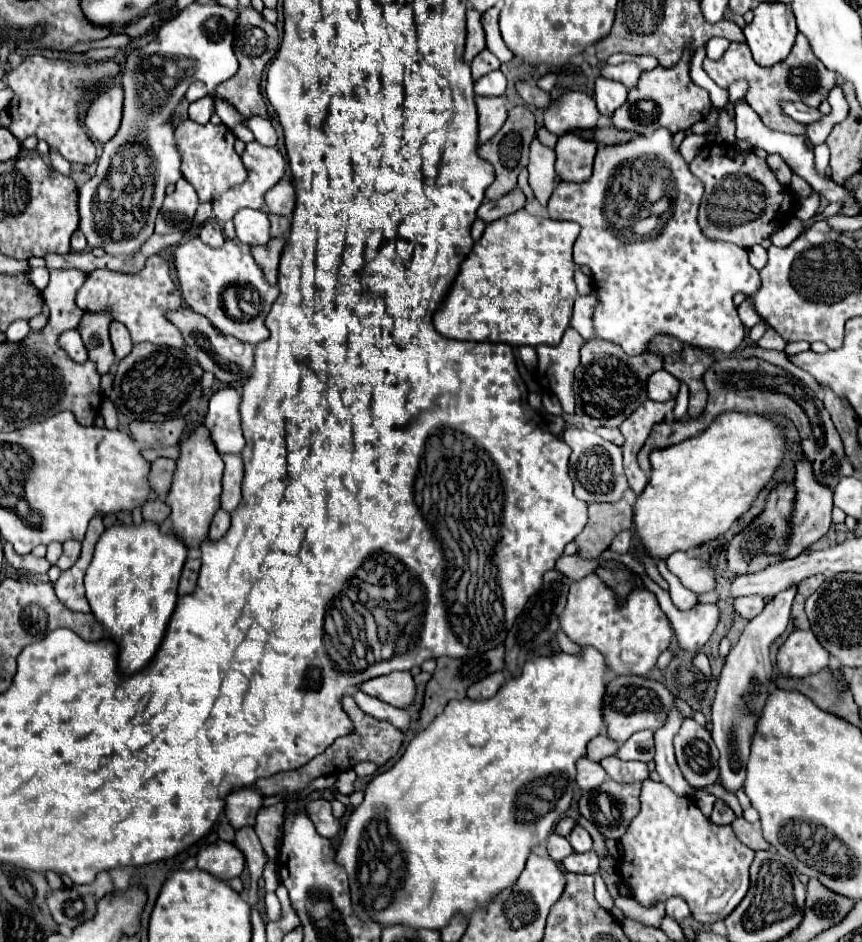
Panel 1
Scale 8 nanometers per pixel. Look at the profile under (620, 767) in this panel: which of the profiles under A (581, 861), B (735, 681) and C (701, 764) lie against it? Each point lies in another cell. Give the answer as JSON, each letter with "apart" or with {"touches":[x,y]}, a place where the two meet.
{"A":"apart","B":"apart","C":"apart"}

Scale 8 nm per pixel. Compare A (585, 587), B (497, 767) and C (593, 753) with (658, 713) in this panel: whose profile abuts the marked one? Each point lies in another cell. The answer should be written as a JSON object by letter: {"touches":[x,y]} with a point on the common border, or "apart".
{"A":{"touches":[630,674]},"B":{"touches":[603,704]},"C":{"touches":[611,738]}}

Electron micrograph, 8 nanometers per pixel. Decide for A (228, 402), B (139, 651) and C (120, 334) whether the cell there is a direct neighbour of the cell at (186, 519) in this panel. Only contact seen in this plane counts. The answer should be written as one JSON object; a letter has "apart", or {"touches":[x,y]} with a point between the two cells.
{"A":{"touches":[212,438]},"B":{"touches":[179,537]},"C":"apart"}

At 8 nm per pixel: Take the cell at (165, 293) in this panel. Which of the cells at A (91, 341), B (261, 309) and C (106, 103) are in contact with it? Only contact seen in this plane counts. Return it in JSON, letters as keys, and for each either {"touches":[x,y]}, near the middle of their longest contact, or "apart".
{"A":{"touches":[101,310]},"B":{"touches":[180,294]},"C":"apart"}

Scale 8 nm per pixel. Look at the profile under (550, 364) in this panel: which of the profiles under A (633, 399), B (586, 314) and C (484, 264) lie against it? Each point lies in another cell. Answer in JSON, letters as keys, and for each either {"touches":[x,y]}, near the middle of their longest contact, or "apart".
{"A":{"touches":[573,379]},"B":{"touches":[578,332]},"C":{"touches":[553,344]}}

